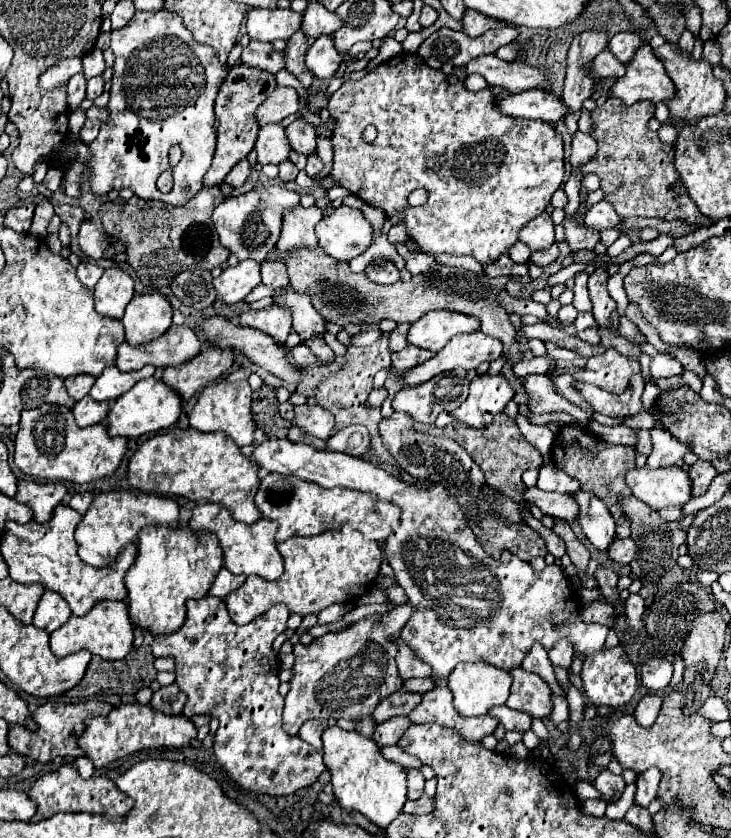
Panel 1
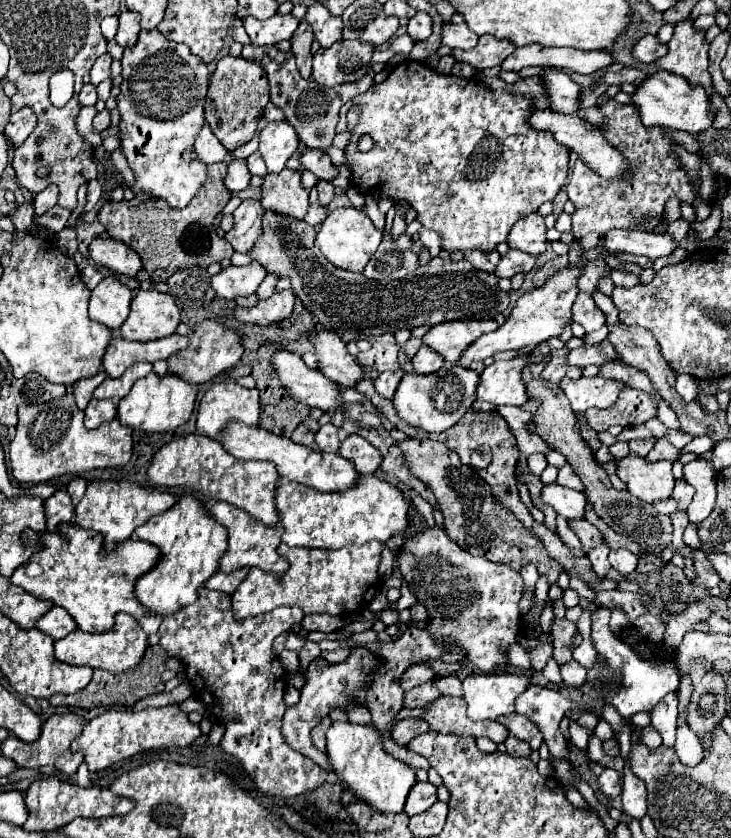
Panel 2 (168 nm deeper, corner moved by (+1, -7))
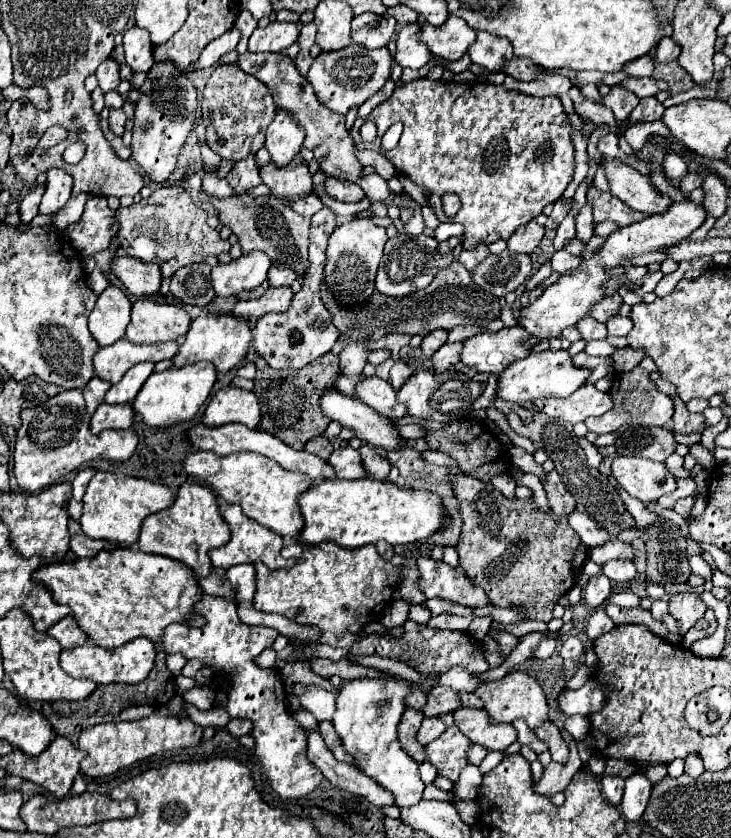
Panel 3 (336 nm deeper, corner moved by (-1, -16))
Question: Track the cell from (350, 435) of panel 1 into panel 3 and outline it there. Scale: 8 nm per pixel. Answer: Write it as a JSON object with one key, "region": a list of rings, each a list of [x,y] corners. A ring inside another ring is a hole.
{"region":[[[365,444],[365,446],[359,448],[359,452],[361,452],[361,456],[363,456],[363,464],[365,464],[367,472],[369,472],[371,476],[375,476],[375,480],[383,480],[383,478],[389,476],[391,464],[389,464],[389,460],[387,460],[377,448]]]}

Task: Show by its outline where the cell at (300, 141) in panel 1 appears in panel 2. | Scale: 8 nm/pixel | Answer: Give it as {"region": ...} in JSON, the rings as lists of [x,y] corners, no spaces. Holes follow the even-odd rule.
{"region":[[[299,147],[299,161],[307,171],[317,175],[319,179],[331,181],[337,175],[337,167],[323,151],[309,151],[309,147]]]}

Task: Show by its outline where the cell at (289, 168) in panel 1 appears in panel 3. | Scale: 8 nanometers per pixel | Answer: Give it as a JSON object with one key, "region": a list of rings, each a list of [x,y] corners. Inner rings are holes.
{"region":[[[297,154],[291,164],[285,164],[283,168],[275,168],[271,160],[261,168],[261,178],[263,184],[267,184],[273,194],[287,204],[287,200],[295,200],[301,194],[311,192],[311,172],[309,166],[305,164],[303,156]]]}

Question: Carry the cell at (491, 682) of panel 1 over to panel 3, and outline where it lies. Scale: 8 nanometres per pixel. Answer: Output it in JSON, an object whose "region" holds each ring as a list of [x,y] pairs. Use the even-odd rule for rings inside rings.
{"region":[[[513,670],[501,680],[485,682],[475,690],[475,694],[485,702],[485,710],[489,712],[493,722],[513,722],[517,718],[523,718],[533,730],[539,728],[541,724],[549,722],[549,706],[545,700],[545,692],[537,684],[537,680],[525,672]]]}

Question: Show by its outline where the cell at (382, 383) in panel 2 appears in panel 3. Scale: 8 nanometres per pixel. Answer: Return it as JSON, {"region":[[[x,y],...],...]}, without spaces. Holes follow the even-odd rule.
{"region":[[[399,358],[399,360],[395,360],[395,364],[393,364],[393,368],[391,368],[391,378],[389,378],[389,382],[391,382],[391,386],[393,386],[395,390],[399,390],[411,374],[413,374],[411,366],[405,364],[405,362]]]}

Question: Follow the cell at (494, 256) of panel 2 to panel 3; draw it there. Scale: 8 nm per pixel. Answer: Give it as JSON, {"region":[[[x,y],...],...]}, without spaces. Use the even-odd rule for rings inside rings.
{"region":[[[479,244],[479,248],[471,248],[471,250],[461,250],[461,254],[459,254],[459,262],[469,270],[469,272],[473,272],[475,270],[475,266],[479,264],[479,262],[483,262],[485,260],[485,256],[489,254],[489,248],[485,246],[485,244]]]}

